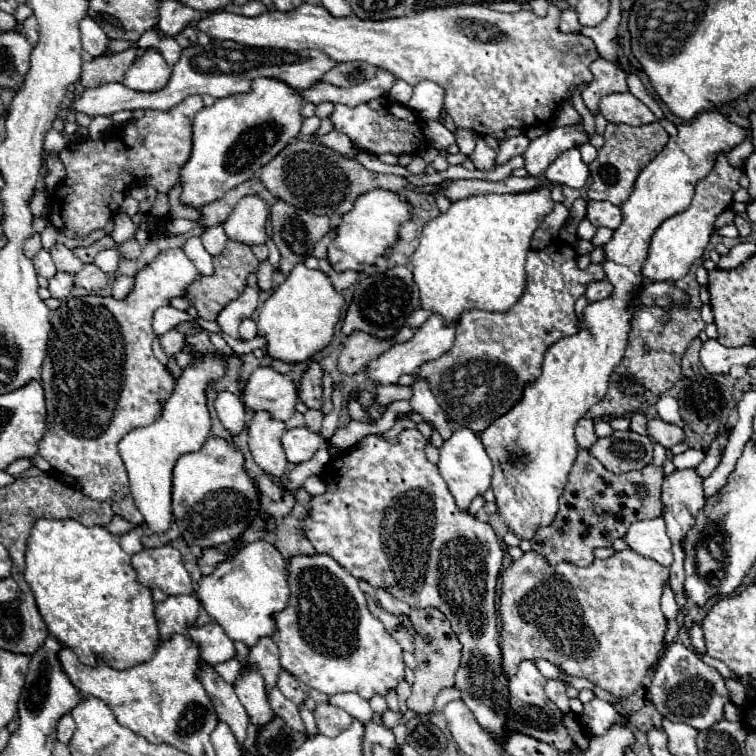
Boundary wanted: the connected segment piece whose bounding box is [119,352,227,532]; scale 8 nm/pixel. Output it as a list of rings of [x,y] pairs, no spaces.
[[[199,352],[193,354],[191,364],[183,368],[175,378],[175,388],[167,400],[161,400],[159,418],[149,424],[131,430],[119,442],[119,454],[129,474],[129,486],[139,512],[145,516],[147,526],[153,532],[165,532],[171,522],[171,470],[181,454],[197,452],[205,444],[211,432],[211,416],[207,410],[207,386],[221,380],[227,372],[227,356]]]

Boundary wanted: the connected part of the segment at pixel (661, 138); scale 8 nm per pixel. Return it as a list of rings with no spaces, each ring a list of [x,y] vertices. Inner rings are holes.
[[[653,122],[639,128],[627,124],[607,124],[603,136],[605,144],[599,150],[599,156],[589,164],[591,186],[587,196],[589,200],[605,200],[619,206],[631,194],[637,174],[665,148],[665,144],[669,142],[669,134],[659,122]]]

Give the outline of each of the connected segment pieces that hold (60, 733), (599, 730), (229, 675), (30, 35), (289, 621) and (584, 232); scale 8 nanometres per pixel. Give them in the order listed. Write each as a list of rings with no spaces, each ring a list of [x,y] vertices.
[[[71,714],[61,716],[61,718],[59,718],[59,724],[57,724],[57,732],[55,732],[55,734],[57,734],[57,740],[67,744],[67,742],[71,740],[73,732],[75,732],[75,722],[73,722]]]
[[[593,698],[591,702],[583,704],[583,714],[579,714],[579,720],[585,724],[585,728],[589,728],[591,734],[605,734],[607,728],[621,718],[613,704]]]
[[[231,658],[231,660],[227,660],[227,662],[217,664],[215,670],[217,670],[217,674],[219,674],[223,680],[227,680],[227,682],[231,684],[231,682],[237,678],[239,670],[241,670],[241,662],[239,662],[239,658]]]
[[[29,16],[29,18],[23,22],[23,34],[25,34],[25,38],[29,40],[31,46],[37,44],[37,40],[39,40],[39,24],[37,24],[35,16]]]
[[[327,554],[289,558],[287,572],[291,596],[287,608],[275,614],[275,634],[271,636],[279,646],[281,666],[295,678],[299,678],[305,686],[315,688],[323,694],[355,692],[361,698],[371,700],[373,694],[385,696],[387,690],[395,688],[405,670],[405,662],[401,656],[403,650],[391,636],[387,636],[383,624],[375,616],[371,616],[367,598],[357,580]]]
[[[583,220],[583,222],[577,226],[577,238],[579,238],[579,240],[593,240],[595,230],[597,230],[597,228],[595,228],[589,220]]]

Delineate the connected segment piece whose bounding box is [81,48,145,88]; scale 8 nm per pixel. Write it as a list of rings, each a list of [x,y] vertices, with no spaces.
[[[129,48],[119,54],[103,54],[89,62],[83,62],[81,84],[85,88],[95,88],[107,82],[121,82],[127,68],[145,54],[145,48]]]

